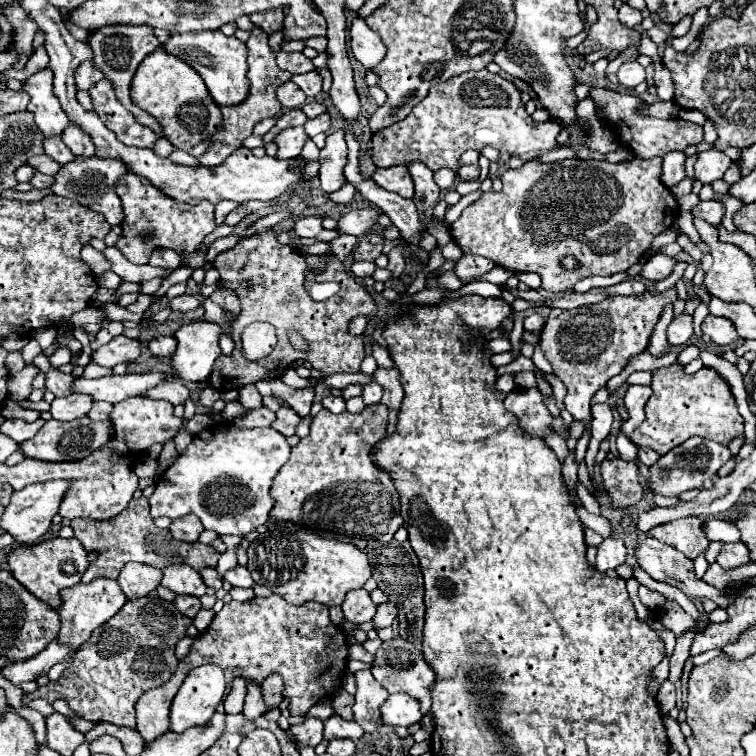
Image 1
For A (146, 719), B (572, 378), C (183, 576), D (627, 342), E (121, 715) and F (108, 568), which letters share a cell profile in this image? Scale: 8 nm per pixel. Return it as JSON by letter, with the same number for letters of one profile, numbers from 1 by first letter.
{"A":1,"B":2,"C":3,"D":2,"E":4,"F":5}

